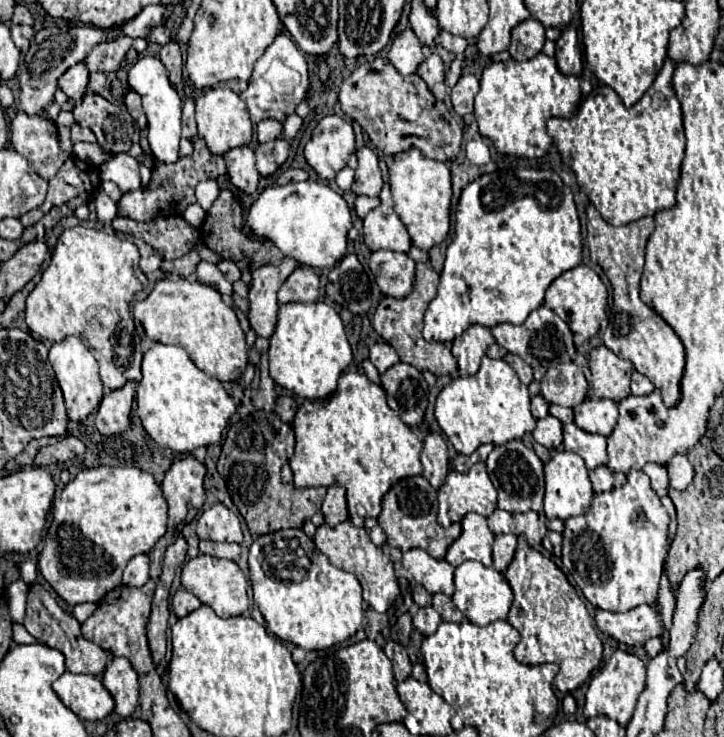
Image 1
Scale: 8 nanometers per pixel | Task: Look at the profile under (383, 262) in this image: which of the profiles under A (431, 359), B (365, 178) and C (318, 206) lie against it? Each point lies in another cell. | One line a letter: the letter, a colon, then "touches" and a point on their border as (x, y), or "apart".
A: touches (410, 292)
B: apart
C: apart

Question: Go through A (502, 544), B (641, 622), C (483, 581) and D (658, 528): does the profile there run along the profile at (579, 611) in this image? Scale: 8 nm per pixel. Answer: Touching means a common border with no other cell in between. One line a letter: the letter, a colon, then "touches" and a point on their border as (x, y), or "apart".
A: touches (513, 555)
B: touches (596, 627)
C: touches (512, 593)
D: touches (566, 574)

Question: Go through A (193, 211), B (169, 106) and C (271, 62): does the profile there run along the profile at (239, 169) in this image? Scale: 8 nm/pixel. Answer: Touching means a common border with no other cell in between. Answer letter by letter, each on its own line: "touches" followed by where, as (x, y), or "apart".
A: apart
B: apart
C: apart

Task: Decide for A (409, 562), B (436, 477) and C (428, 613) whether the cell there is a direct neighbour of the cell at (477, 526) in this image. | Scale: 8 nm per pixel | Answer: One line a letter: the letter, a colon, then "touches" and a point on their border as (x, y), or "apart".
A: touches (449, 563)
B: apart
C: apart

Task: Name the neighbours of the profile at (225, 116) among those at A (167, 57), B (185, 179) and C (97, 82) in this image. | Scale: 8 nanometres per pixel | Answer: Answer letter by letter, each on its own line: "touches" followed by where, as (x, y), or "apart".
A: apart
B: touches (208, 148)
C: apart

